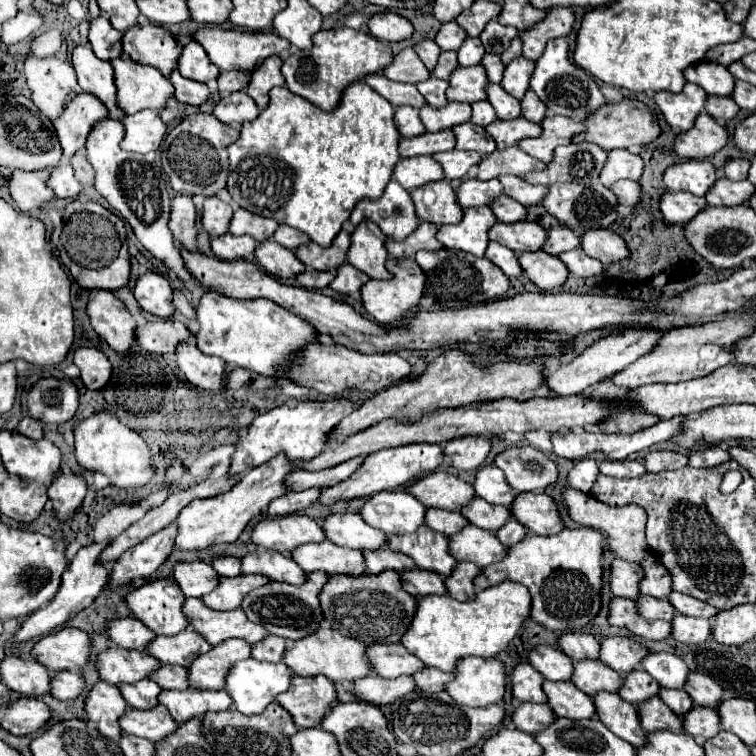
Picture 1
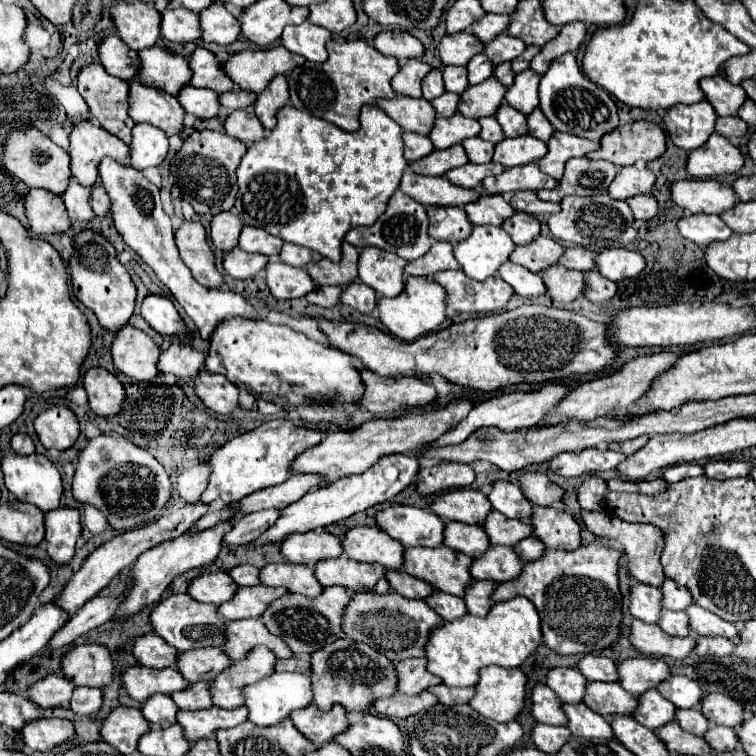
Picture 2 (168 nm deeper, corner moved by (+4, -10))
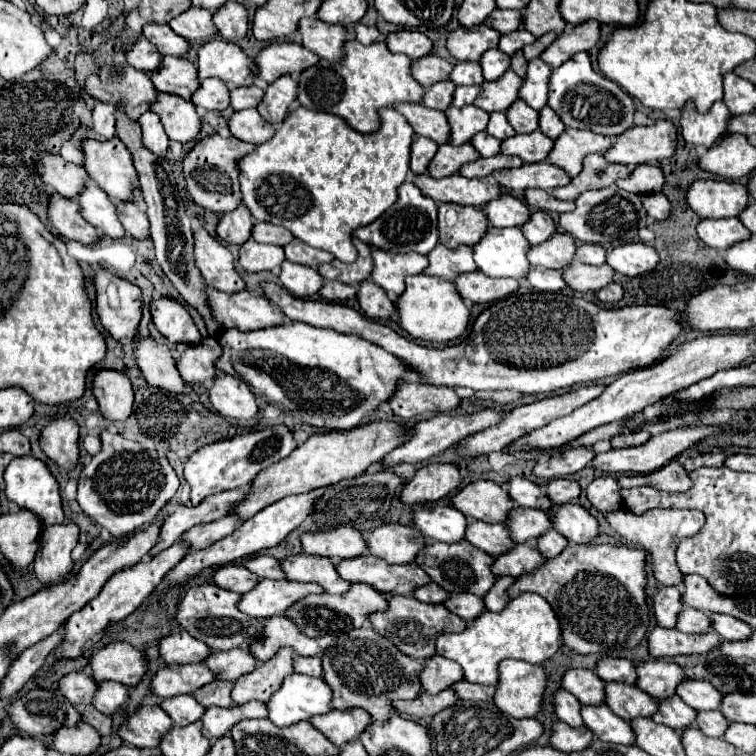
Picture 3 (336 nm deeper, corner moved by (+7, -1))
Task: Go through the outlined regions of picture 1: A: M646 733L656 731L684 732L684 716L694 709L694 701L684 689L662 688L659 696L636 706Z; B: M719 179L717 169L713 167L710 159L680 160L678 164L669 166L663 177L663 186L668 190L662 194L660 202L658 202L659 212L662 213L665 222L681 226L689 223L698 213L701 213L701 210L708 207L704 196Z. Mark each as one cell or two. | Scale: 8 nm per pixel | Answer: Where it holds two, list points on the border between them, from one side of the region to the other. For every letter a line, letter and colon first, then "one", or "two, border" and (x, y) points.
A: two, border (658, 697), (671, 708), (683, 718)
B: two, border (668, 190), (686, 190), (703, 196)

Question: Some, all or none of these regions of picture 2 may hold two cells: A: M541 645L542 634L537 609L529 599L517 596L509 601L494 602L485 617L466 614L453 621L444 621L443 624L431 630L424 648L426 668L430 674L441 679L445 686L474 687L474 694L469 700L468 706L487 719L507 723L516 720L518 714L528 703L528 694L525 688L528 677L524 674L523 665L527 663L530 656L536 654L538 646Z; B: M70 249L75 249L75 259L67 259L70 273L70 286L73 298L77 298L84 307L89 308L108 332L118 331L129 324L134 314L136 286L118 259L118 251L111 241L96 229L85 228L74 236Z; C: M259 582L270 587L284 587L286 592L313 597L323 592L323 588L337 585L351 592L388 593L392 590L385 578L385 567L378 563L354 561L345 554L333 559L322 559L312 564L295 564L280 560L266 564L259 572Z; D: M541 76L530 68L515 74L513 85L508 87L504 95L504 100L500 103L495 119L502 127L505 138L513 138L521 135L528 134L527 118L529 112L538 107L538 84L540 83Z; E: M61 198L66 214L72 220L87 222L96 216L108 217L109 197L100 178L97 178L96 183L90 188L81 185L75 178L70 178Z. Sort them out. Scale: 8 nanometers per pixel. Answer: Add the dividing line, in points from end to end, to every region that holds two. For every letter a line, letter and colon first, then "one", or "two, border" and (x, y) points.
A: two, border (522, 667), (504, 667), (497, 664), (483, 666), (477, 672), (474, 686)
B: one
C: two, border (313, 565), (313, 577), (324, 587)
D: two, border (503, 100), (515, 108), (525, 116)
E: two, border (90, 188), (88, 202), (96, 215)

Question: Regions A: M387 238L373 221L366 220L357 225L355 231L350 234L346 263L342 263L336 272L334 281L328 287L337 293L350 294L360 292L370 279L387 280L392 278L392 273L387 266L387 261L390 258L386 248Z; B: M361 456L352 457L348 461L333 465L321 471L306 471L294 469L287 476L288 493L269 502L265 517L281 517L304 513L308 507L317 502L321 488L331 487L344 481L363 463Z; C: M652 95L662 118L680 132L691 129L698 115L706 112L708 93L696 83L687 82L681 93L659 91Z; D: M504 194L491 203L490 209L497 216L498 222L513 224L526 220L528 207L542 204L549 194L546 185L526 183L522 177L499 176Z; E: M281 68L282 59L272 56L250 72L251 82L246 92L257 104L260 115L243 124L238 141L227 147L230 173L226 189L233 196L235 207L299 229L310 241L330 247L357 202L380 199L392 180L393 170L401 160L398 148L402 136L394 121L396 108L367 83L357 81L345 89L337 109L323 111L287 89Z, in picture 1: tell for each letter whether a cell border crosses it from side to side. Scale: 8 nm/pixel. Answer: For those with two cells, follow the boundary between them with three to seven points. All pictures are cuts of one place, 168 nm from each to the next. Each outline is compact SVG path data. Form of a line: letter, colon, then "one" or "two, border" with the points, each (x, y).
A: two, border (346, 262), (352, 264), (370, 278)
B: two, border (320, 488), (312, 487), (288, 492)
C: one
D: two, border (503, 194), (507, 194), (527, 208)
E: two, border (285, 86), (275, 86), (268, 93), (268, 104), (260, 110)

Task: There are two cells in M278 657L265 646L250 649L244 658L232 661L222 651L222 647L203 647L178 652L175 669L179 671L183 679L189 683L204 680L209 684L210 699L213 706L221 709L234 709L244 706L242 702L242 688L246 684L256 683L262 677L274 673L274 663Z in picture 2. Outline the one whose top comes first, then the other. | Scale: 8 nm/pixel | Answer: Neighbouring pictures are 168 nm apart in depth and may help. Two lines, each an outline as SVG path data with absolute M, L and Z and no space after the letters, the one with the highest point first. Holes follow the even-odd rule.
M258 646L250 649L244 658L230 662L229 667L208 682L213 706L221 709L244 706L242 688L273 674L277 660L278 657L267 647Z
M203 647L178 652L175 669L189 683L214 679L221 670L229 667L231 658L222 651L222 647Z

